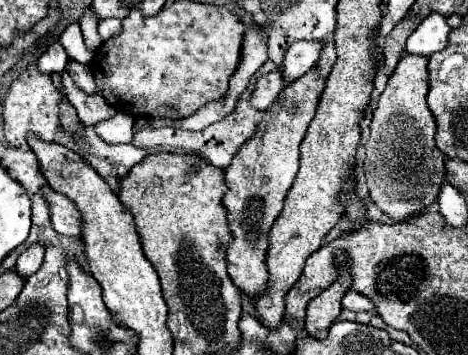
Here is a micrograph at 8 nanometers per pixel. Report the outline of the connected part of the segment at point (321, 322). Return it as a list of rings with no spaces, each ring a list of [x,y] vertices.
[[[344,250],[338,252],[338,268],[340,268],[338,280],[330,288],[322,290],[308,304],[306,330],[314,338],[326,338],[328,336],[330,324],[338,318],[338,314],[342,310],[342,298],[350,290],[350,280],[352,280],[350,278],[350,258]]]

